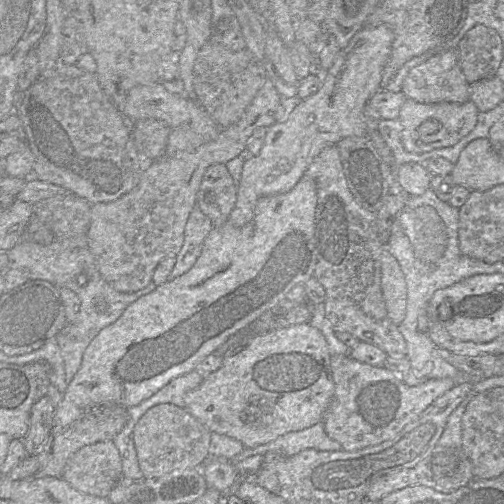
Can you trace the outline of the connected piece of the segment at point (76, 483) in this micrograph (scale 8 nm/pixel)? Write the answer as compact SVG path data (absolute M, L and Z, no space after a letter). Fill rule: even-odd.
M112 440L80 448L71 456L62 474L77 491L103 498L107 498L122 477L122 460Z

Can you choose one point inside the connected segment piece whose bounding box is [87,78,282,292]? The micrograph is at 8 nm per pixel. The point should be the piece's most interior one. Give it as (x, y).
(129, 237)

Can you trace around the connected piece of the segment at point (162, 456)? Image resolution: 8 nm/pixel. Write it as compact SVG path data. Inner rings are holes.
M158 404L148 409L135 424L133 443L144 479L203 465L209 458L212 432L184 407Z

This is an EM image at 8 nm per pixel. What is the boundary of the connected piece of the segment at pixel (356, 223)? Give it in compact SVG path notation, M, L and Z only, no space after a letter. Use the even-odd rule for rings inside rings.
M337 144L323 149L308 167L305 175L316 182L317 208L315 213L315 238L317 263L313 273L325 289L324 313L335 332L348 332L358 340L373 344L388 356L406 357L407 345L399 325L388 317L381 290L379 255L385 248L378 235L377 213L362 207L348 188Z

